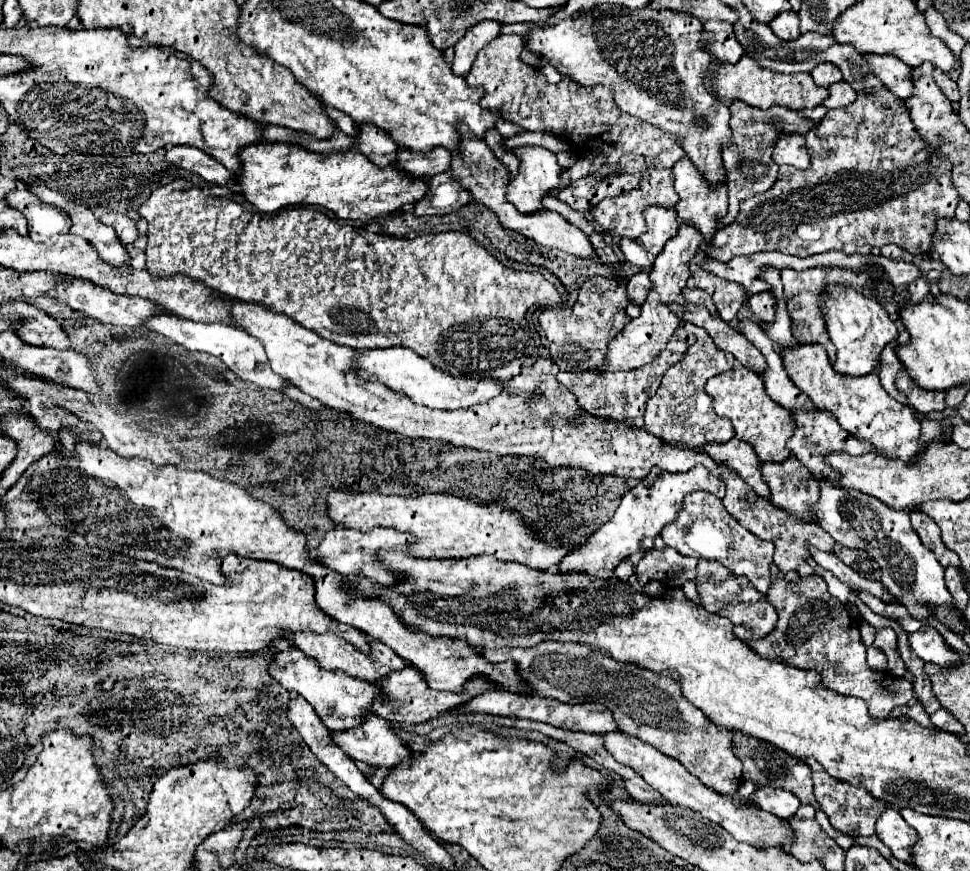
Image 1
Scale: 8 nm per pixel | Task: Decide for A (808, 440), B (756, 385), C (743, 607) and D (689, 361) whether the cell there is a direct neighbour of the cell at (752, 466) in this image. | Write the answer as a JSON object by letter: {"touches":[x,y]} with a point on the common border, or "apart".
{"A":"apart","B":{"touches":[750,445]},"C":"apart","D":{"touches":[716,441]}}

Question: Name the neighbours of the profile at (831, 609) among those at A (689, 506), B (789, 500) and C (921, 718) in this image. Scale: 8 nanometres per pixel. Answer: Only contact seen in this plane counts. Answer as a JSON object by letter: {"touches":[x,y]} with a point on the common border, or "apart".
{"A":{"touches":[769,586]},"B":"apart","C":{"touches":[895,707]}}

